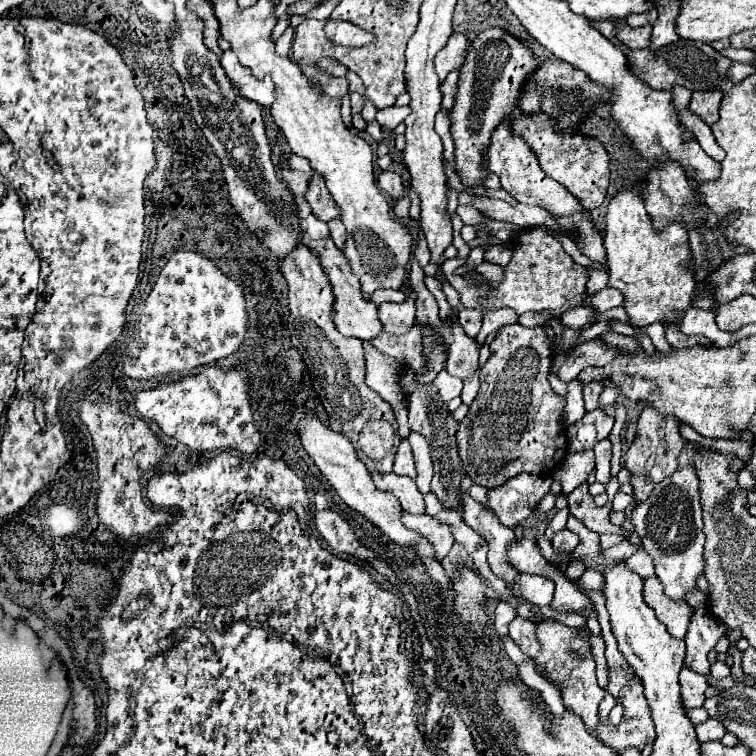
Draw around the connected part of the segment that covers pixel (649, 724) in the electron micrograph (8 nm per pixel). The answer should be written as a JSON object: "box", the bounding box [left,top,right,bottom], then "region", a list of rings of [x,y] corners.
{"box":[599,669,655,751],"region":[[[609,669],[607,691],[617,699],[617,703],[621,703],[625,707],[625,713],[623,713],[623,721],[619,725],[599,725],[599,739],[607,747],[611,747],[615,751],[621,751],[625,747],[643,749],[647,741],[655,739],[655,729],[653,729],[653,721],[651,721],[651,709],[647,709],[643,683],[639,679],[631,679],[629,675],[625,675],[619,669]]]}

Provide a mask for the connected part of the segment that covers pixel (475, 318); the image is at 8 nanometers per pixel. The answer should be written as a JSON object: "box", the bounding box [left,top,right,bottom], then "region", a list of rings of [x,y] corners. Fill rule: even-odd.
{"box":[459,309,483,337],"region":[[[461,309],[459,311],[459,323],[469,337],[475,337],[479,333],[481,319],[483,319],[483,313],[479,309]]]}

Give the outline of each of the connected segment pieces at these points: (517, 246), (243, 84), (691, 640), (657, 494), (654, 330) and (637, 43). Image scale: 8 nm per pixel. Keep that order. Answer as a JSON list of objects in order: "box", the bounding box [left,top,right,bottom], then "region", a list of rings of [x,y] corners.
[{"box":[481,227,587,317],"region":[[[529,227],[521,231],[521,239],[513,243],[513,259],[505,267],[505,281],[495,289],[493,295],[485,295],[481,299],[483,309],[511,307],[519,315],[525,311],[551,311],[553,317],[559,317],[567,307],[577,305],[581,301],[581,293],[585,291],[587,271],[583,265],[575,263],[559,239],[547,233],[543,227]]]},{"box":[221,51,275,107],"region":[[[225,51],[221,55],[221,67],[225,69],[225,73],[233,81],[233,85],[241,89],[243,97],[257,101],[259,105],[265,105],[265,107],[269,107],[275,101],[275,83],[271,79],[259,81],[249,69],[243,69],[243,65],[239,65],[239,59],[235,57],[235,53]]]},{"box":[685,609,727,675],"region":[[[695,609],[685,635],[685,643],[687,643],[685,663],[699,673],[709,675],[707,653],[725,635],[725,629],[727,627],[721,625],[721,621],[709,609]]]},{"box":[631,465,703,601],"region":[[[695,465],[679,467],[673,477],[665,477],[647,501],[641,501],[631,511],[631,525],[641,537],[643,549],[655,561],[655,575],[665,587],[665,595],[673,601],[685,601],[685,595],[697,589],[697,577],[703,575],[703,509],[699,497],[699,477]]]},{"box":[641,322,675,354],"region":[[[655,322],[647,327],[641,328],[641,330],[648,335],[658,352],[671,354],[675,351],[675,347],[672,347],[664,337],[664,326],[661,323]]]},{"box":[611,19,651,49],"region":[[[611,19],[619,23],[619,31],[617,31],[617,39],[627,45],[629,49],[643,49],[643,47],[649,47],[651,45],[651,25],[645,25],[645,27],[637,27],[637,29],[631,29],[625,19]]]}]

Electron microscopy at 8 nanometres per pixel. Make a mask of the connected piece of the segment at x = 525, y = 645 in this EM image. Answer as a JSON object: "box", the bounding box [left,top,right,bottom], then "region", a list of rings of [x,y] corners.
{"box":[509,617,539,657],"region":[[[515,617],[509,623],[509,635],[521,647],[521,651],[525,655],[535,657],[535,653],[539,653],[539,641],[535,641],[535,623],[533,621]]]}

